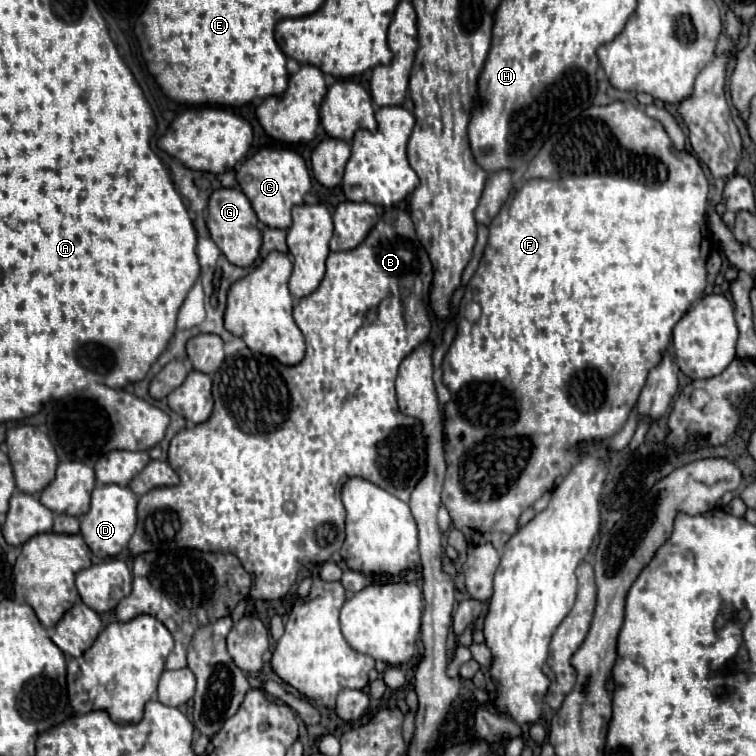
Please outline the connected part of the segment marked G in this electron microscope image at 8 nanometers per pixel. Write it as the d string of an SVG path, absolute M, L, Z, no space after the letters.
M221 188L211 194L207 228L211 232L213 242L219 246L219 250L225 254L225 258L231 264L245 268L257 260L263 238L261 238L261 230L257 226L255 210L253 210L249 198L239 188Z

